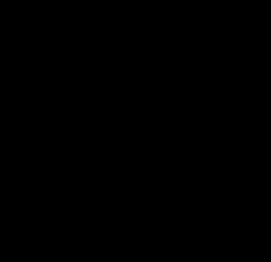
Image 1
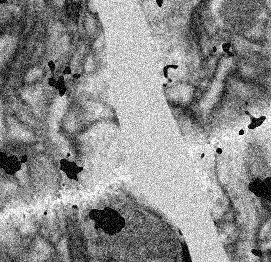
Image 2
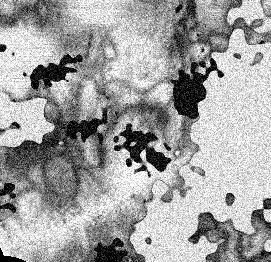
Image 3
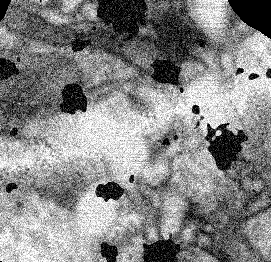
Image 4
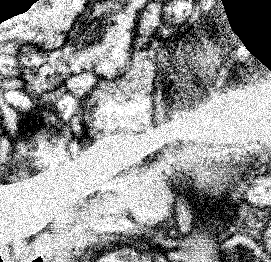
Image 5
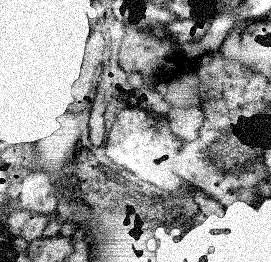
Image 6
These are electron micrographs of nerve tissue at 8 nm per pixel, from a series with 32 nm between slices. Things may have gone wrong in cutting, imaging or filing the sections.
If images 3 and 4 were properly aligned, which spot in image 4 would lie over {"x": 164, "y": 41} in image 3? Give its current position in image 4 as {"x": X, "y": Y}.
{"x": 205, "y": 207}

